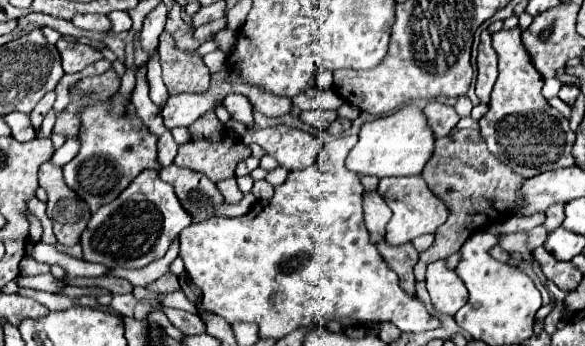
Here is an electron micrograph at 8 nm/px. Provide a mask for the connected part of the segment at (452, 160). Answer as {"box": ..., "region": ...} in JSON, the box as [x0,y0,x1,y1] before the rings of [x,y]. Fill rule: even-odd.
{"box":[414,129,526,281],"region":[[[460,129],[452,131],[446,137],[436,139],[436,149],[432,159],[426,163],[422,177],[426,179],[428,187],[444,199],[444,203],[450,207],[448,221],[438,227],[434,233],[434,243],[430,249],[420,253],[420,261],[414,267],[416,281],[424,281],[426,267],[434,259],[446,259],[452,253],[456,253],[462,243],[468,239],[468,233],[486,231],[488,225],[500,223],[506,217],[514,213],[518,205],[524,205],[524,199],[520,195],[520,187],[526,181],[524,177],[516,175],[506,167],[506,163],[498,161],[488,149],[480,135],[480,131],[474,129]]]}

